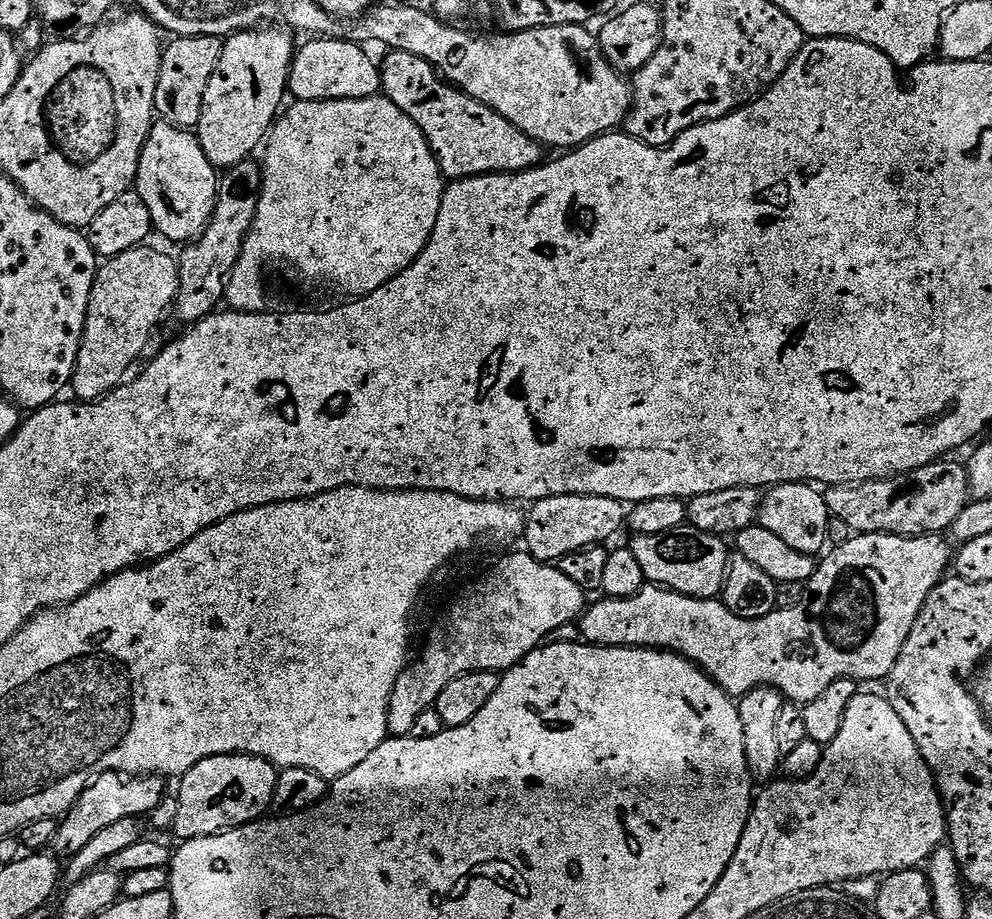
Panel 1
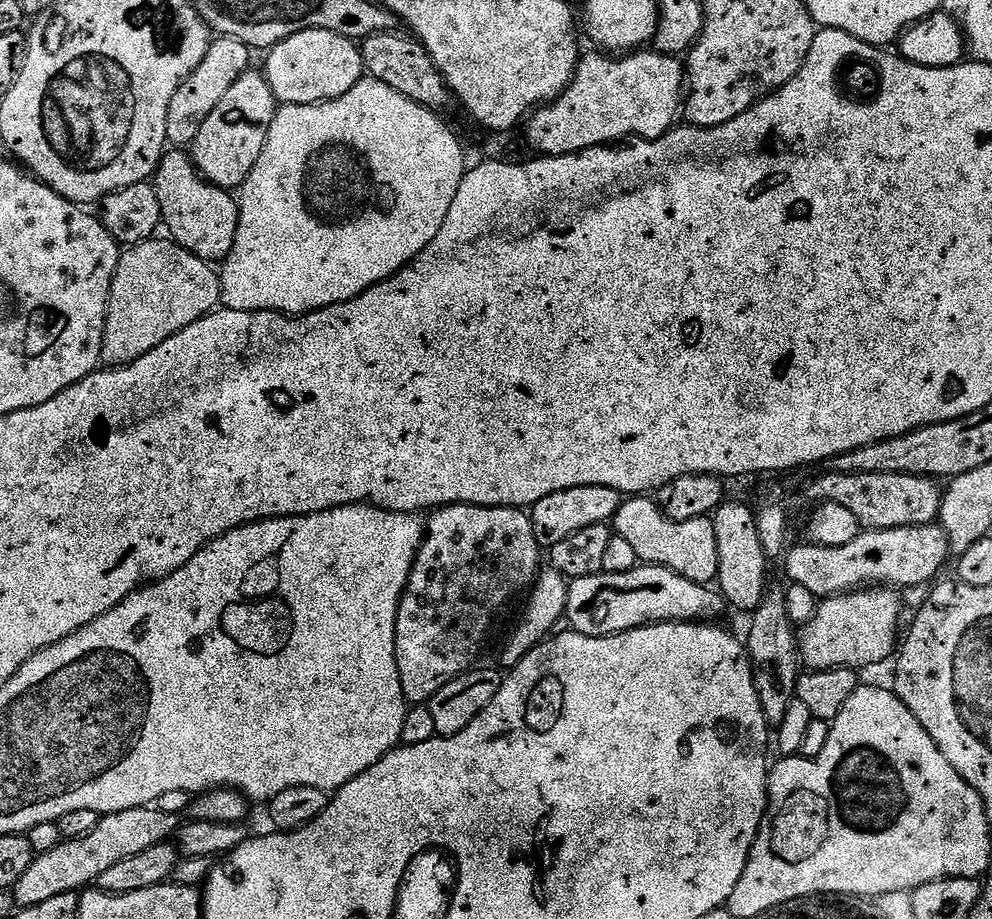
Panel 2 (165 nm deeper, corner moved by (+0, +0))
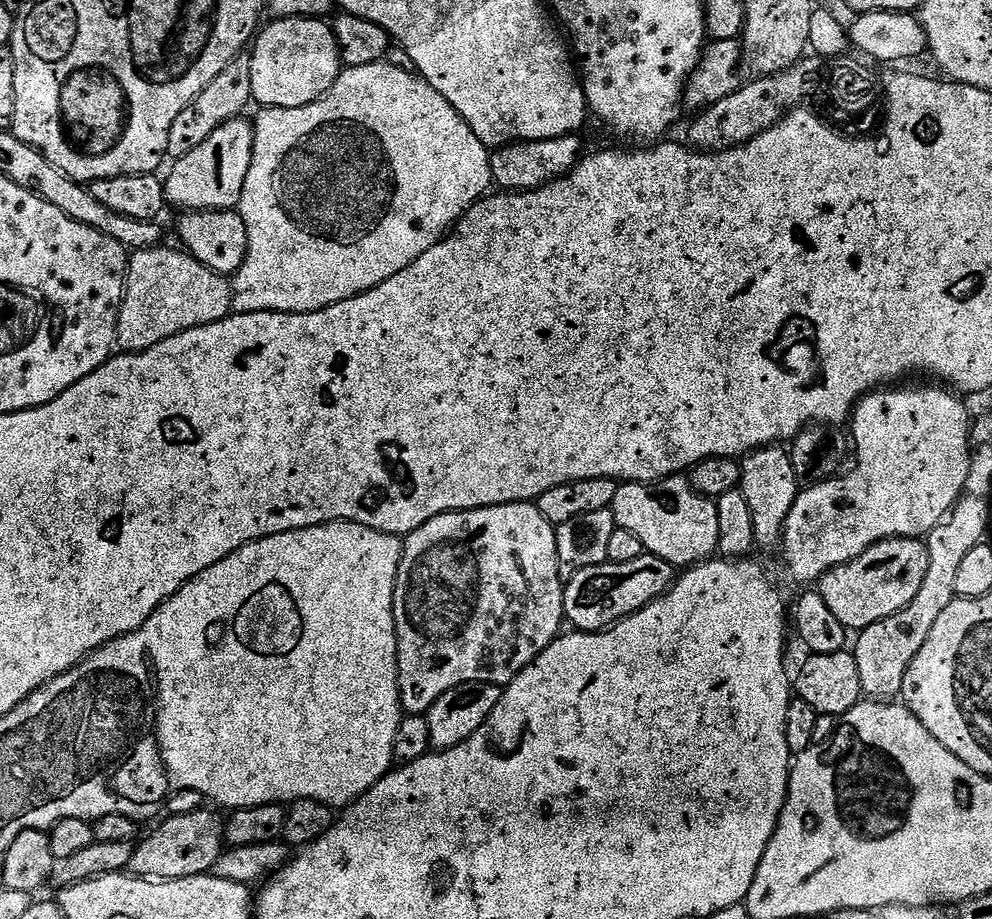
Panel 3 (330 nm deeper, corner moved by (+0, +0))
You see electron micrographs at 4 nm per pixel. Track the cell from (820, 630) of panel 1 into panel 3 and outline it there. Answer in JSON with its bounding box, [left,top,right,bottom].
[564,554,674,632]

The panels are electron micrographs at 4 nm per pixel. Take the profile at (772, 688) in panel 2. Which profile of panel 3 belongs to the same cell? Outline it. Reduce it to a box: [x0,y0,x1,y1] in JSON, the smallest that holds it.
[740,446,802,549]

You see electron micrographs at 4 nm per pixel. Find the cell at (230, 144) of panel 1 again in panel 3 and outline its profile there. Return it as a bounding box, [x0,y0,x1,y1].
[164,118,254,212]

